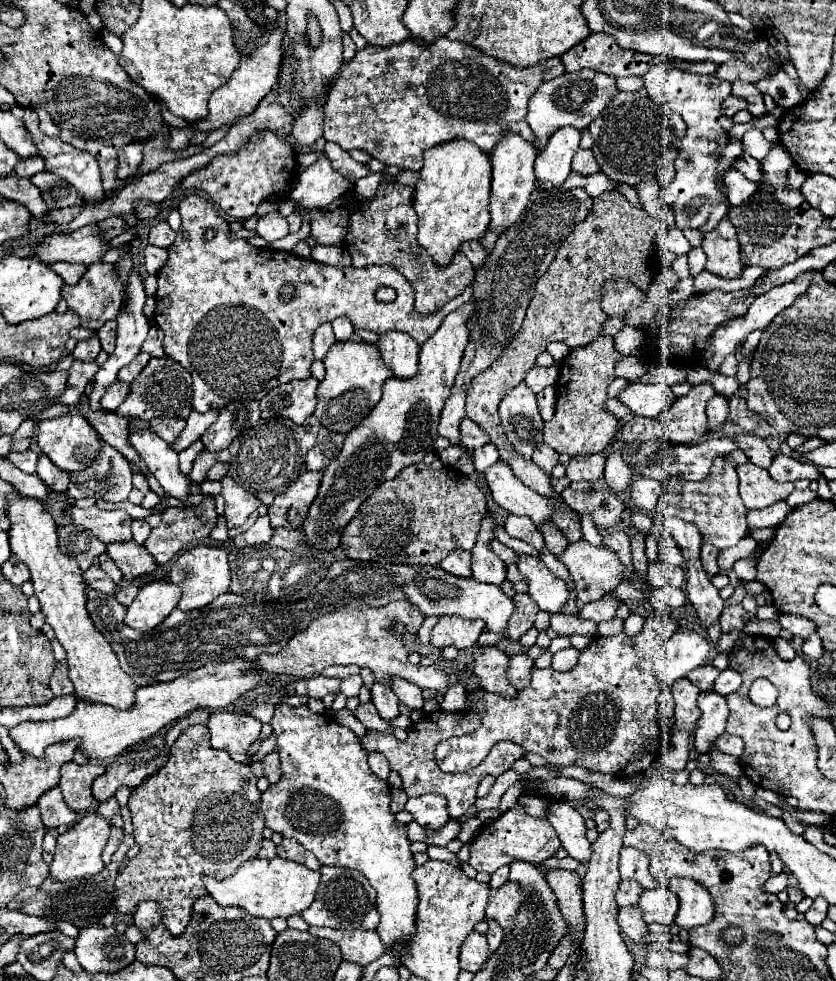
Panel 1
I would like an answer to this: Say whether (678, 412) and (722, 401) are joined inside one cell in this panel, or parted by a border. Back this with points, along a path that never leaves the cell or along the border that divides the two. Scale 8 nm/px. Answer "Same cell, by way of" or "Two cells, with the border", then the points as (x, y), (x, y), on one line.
Two cells, with the border (712, 433), (711, 426), (708, 424), (706, 404), (708, 403), (708, 400), (712, 398), (712, 396), (716, 393)

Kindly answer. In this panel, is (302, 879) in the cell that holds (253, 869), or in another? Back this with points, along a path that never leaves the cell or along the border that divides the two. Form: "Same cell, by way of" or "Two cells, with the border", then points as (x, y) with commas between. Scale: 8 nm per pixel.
Same cell, by way of (300, 881)

